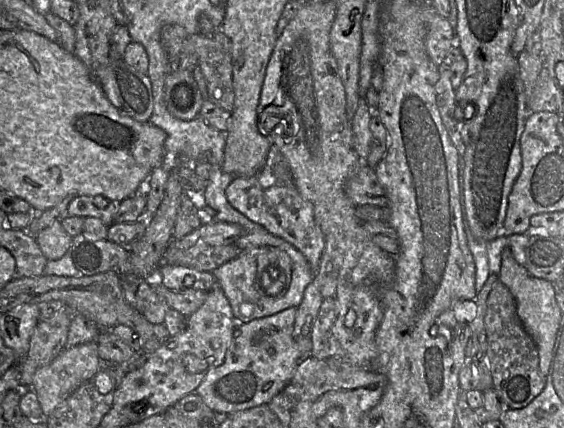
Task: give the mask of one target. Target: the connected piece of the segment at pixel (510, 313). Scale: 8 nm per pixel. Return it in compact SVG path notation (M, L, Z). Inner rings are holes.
M497 281L486 301L484 328L487 341L487 362L493 387L510 409L526 407L546 385L546 376L539 369L539 355L536 343L526 332L517 314L516 301L509 289Z

